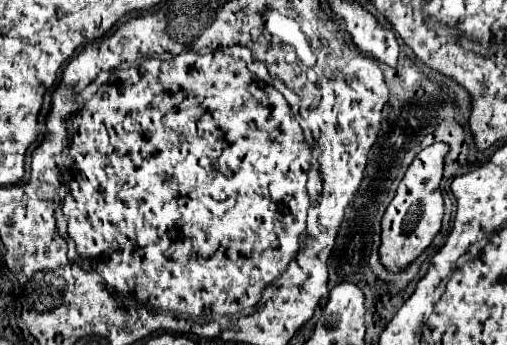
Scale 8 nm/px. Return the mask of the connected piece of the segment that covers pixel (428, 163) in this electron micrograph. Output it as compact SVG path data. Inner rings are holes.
M436 142L424 148L402 178L394 200L390 202L384 218L382 218L382 246L380 258L382 264L390 272L404 270L414 258L418 258L438 234L442 218L444 218L444 198L440 192L440 182L444 174L444 158L450 146L446 142Z

